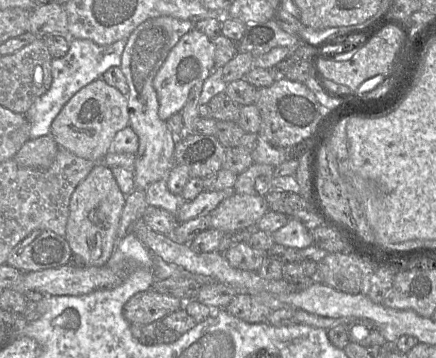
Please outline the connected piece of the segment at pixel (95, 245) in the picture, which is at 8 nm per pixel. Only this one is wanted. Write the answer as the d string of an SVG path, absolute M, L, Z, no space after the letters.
M99 162L75 188L69 203L65 239L74 255L81 256L89 266L105 265L114 253L117 230L125 204L123 194L111 168Z

